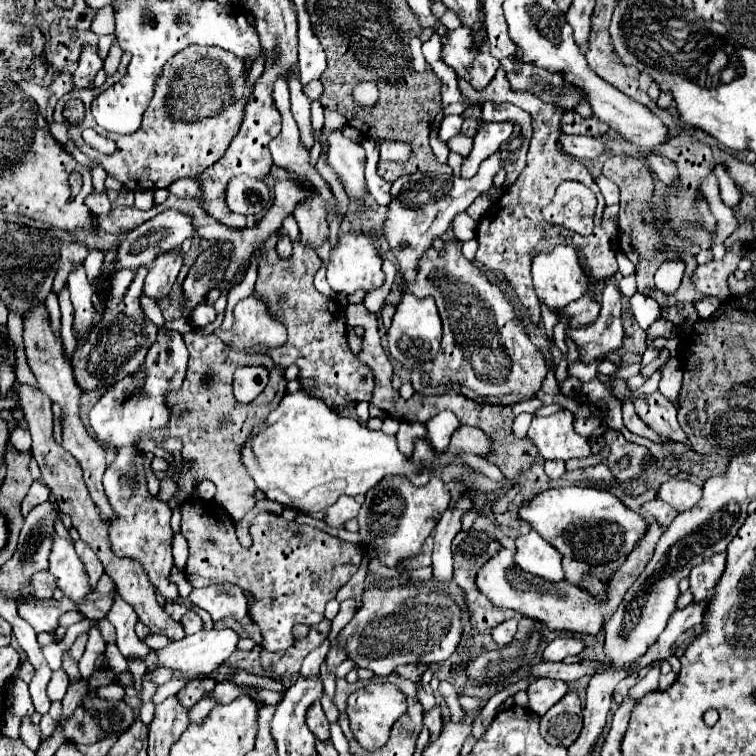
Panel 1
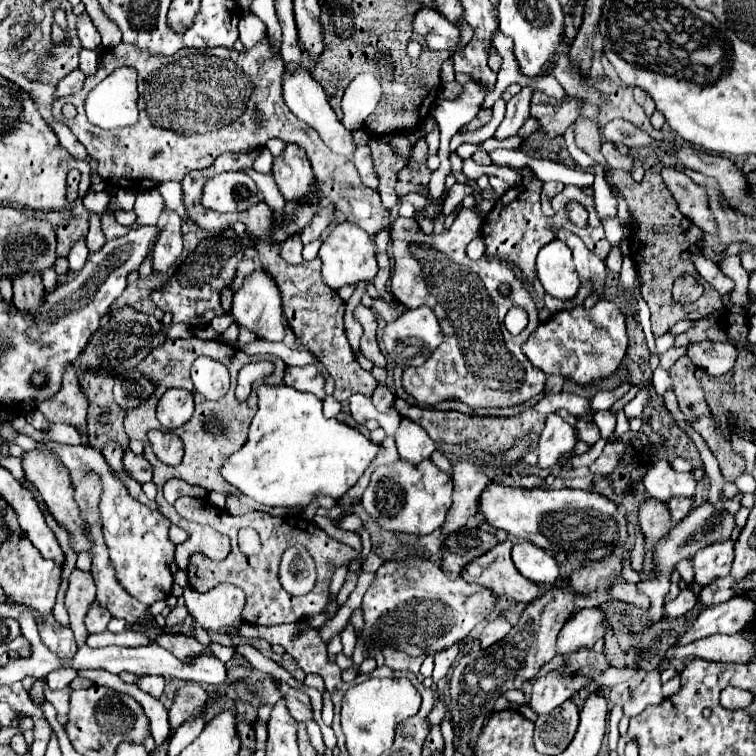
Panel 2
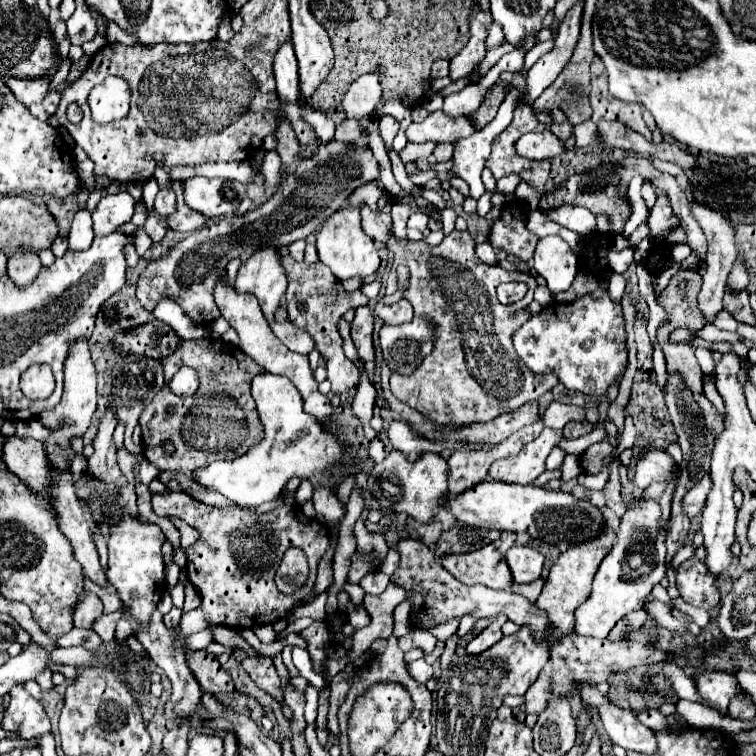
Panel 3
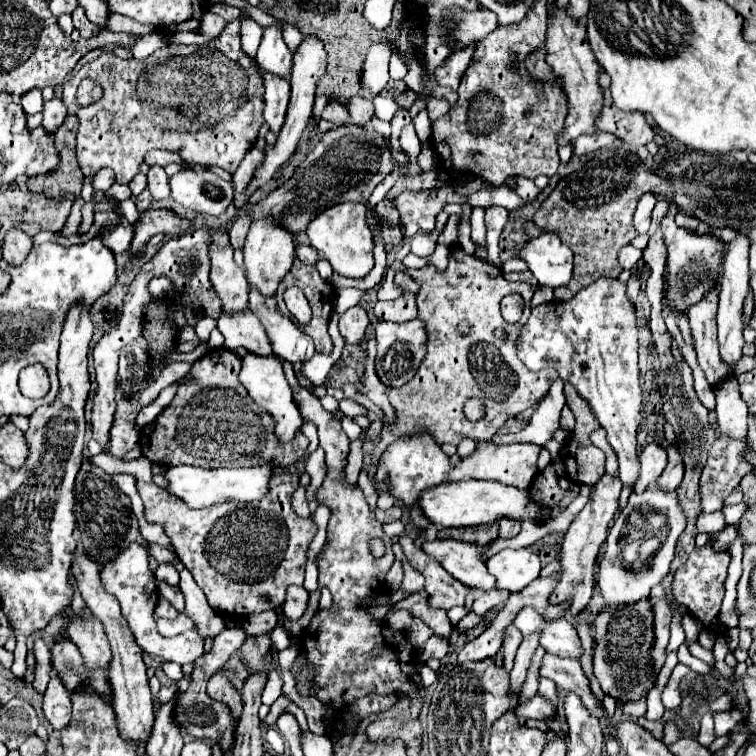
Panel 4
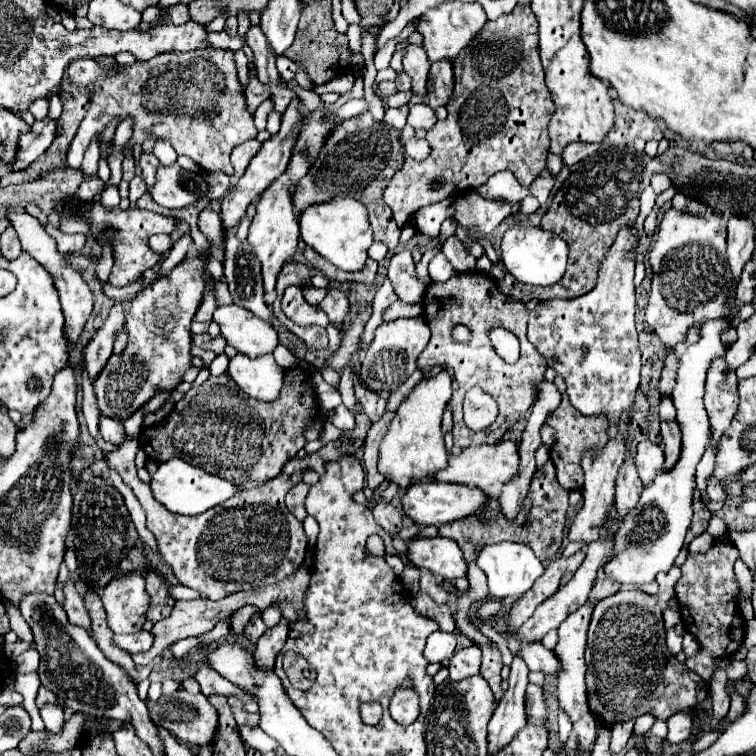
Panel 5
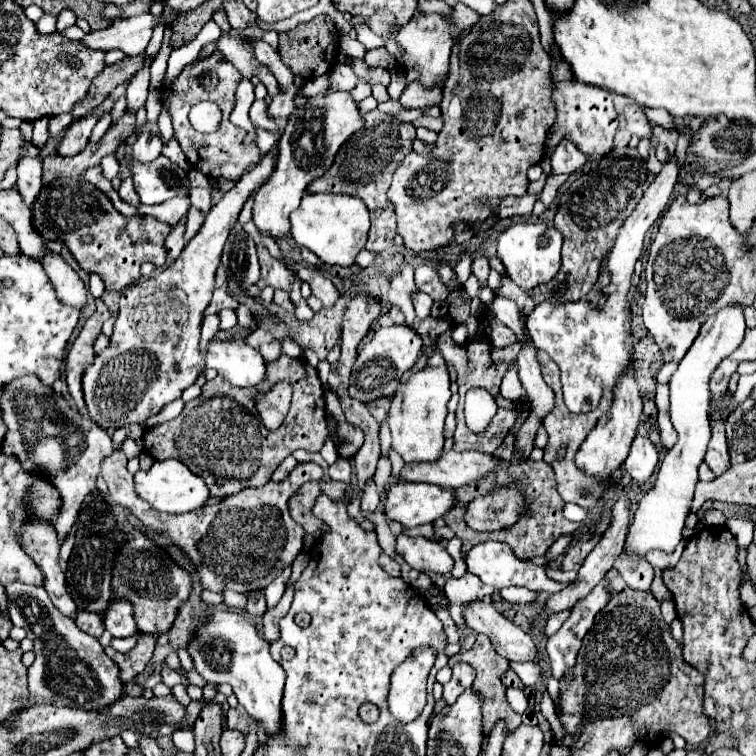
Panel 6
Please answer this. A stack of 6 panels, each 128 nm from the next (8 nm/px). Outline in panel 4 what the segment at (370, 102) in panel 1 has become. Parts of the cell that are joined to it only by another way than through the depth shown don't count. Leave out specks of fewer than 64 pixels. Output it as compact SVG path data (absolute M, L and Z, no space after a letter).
M386 42L374 44L366 56L364 72L362 72L362 92L366 96L378 96L390 76L388 76L388 60L390 60L390 46Z

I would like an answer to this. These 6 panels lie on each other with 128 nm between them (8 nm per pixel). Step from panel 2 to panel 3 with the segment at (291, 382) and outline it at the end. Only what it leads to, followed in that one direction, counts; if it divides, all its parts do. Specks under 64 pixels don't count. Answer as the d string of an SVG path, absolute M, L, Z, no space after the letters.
M220 280L220 284L216 284L216 304L220 306L220 312L230 322L230 326L238 330L240 350L246 352L248 356L252 356L270 374L286 376L298 388L300 396L304 398L304 410L308 414L314 414L318 420L328 422L330 416L332 416L332 408L330 408L328 398L324 394L320 394L320 390L318 390L318 382L316 382L316 378L310 370L308 358L298 354L298 352L292 352L284 344L280 344L280 340L272 334L272 328L270 328L268 320L264 320L264 314L260 312L260 306L256 304L256 298L252 294L242 296L234 288L222 286L222 280Z

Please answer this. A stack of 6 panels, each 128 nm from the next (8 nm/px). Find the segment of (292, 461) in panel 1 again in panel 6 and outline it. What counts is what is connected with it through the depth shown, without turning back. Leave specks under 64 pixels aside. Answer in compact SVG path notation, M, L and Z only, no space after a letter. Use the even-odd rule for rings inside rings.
M244 340L210 342L206 368L218 370L218 374L238 388L256 388L266 380L266 360ZM156 460L154 466L148 472L138 472L134 476L136 480L136 492L140 492L140 496L152 504L152 508L156 508L158 512L166 512L166 514L184 514L184 512L194 512L200 510L208 504L210 500L210 492L208 486L204 484L202 476L194 474L186 464L182 464L180 460Z

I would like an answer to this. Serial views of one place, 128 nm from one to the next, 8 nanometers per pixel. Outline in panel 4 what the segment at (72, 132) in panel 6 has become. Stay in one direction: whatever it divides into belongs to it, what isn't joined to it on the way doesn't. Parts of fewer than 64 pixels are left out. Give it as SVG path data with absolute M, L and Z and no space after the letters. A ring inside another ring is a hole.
M236 20L236 22L228 24L226 30L224 30L218 38L214 38L214 40L210 40L208 44L202 44L202 46L198 46L198 44L190 44L190 46L184 46L184 44L168 44L166 48L160 48L160 50L156 50L154 54L150 54L146 60L134 60L134 58L122 60L122 58L118 58L118 56L114 56L114 54L110 54L110 52L108 52L108 54L102 54L102 56L98 56L94 62L84 64L84 66L64 84L62 102L64 102L66 110L68 110L68 114L70 114L70 110L74 110L74 114L78 116L78 122L80 122L78 134L76 134L76 158L78 158L78 164L80 164L80 168L82 168L82 172L84 172L86 176L92 176L92 174L96 174L100 168L108 166L108 168L112 168L112 170L116 172L116 182L118 182L118 184L128 184L128 182L140 172L140 164L142 164L146 152L152 150L152 148L168 148L168 150L172 150L172 152L180 152L182 160L186 160L186 162L220 166L220 168L224 168L226 172L234 174L236 168L238 168L238 164L242 162L244 154L254 146L256 136L258 136L258 130L260 130L260 126L264 124L264 116L262 116L262 112L264 112L264 72L260 70L260 66L256 64L254 58L250 58L250 56L246 56L246 52L242 52L242 44L240 44L240 20ZM84 78L88 78L88 80L92 80L92 82L96 82L96 84L100 84L100 86L102 86L102 96L100 96L96 102L92 102L90 106L78 108L76 102L74 102L74 96L76 96L76 90L78 90L78 86L80 86L80 82L82 82Z

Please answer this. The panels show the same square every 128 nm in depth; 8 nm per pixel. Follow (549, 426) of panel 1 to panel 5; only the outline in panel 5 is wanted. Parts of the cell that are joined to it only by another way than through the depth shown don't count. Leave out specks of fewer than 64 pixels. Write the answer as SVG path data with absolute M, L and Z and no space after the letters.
M500 440L496 444L478 444L468 446L462 450L460 456L450 456L448 466L440 470L434 478L438 482L450 482L450 484L468 484L476 488L488 488L492 484L508 484L520 474L520 454L518 444L512 440Z

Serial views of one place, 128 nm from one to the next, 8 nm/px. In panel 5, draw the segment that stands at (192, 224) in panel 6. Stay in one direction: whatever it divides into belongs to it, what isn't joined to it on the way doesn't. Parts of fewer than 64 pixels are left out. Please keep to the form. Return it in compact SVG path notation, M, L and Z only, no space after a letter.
M189 234L183 235L173 245L168 256L163 259L163 262L160 262L160 271L163 271L163 274L170 273L173 268L185 259L191 243L191 236Z

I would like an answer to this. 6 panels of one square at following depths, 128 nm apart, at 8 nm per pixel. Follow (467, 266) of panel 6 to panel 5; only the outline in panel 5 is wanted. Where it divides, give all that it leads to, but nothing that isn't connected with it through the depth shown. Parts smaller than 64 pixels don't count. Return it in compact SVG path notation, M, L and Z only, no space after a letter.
M468 192L456 200L454 218L470 232L470 238L478 240L482 234L490 234L506 216L518 210L518 202L498 204L498 200L484 200L474 192Z

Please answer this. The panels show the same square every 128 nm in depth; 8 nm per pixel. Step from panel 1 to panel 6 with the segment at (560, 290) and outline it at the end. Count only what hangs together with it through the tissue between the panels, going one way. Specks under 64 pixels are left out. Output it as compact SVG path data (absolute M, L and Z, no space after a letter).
M530 222L512 224L498 238L498 258L502 260L514 284L518 284L522 290L532 290L538 284L550 282L558 274L562 266L560 258L562 242L564 242L562 234L556 232L556 228L552 228L550 224L530 224Z

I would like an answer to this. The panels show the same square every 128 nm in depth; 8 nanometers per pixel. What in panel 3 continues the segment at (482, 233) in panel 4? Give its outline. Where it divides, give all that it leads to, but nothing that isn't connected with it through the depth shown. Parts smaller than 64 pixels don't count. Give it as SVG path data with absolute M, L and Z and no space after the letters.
M486 190L482 196L480 196L480 200L478 200L478 216L486 216L490 210L492 210L492 196L494 196L494 192L490 192L490 190Z

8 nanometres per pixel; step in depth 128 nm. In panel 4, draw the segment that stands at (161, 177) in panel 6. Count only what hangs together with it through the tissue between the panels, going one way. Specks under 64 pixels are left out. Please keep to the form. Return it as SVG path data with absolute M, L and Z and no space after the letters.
M184 170L170 178L172 200L206 216L220 216L234 200L234 186L212 172Z

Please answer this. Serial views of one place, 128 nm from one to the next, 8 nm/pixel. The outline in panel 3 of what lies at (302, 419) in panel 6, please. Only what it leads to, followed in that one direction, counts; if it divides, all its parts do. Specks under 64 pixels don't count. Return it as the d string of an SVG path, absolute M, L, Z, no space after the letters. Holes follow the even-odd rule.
M210 338L184 340L180 342L176 352L172 352L166 358L160 358L160 364L164 368L166 384L182 366L194 368L200 380L200 388L192 396L178 396L168 386L164 386L156 394L154 402L140 416L138 424L144 440L144 456L148 458L150 464L158 468L160 474L168 470L174 474L182 472L188 478L192 478L194 470L204 468L214 460L242 456L248 446L260 440L262 428L256 414L256 404L250 396L250 382L260 372L260 366L248 354L240 352L238 346L230 346ZM210 372L214 372L212 378L210 378ZM170 404L174 404L176 410L170 418L166 418L164 406L170 406ZM188 416L192 418L190 430L188 430ZM164 440L174 442L176 446L174 456L164 456L164 450L162 450Z

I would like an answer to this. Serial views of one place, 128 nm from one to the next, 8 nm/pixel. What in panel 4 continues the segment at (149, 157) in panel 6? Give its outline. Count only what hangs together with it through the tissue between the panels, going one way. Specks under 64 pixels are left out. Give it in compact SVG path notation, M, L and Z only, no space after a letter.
M152 166L148 172L148 190L154 196L154 200L168 200L170 198L170 186L168 186L168 176L164 168Z

